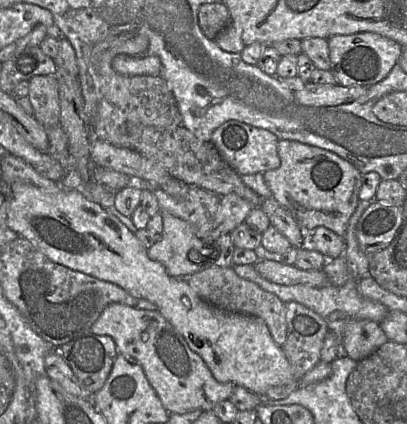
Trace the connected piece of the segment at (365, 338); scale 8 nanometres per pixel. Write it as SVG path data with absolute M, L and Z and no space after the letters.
M347 320L342 323L342 345L345 355L359 362L388 340L379 324L368 320Z

